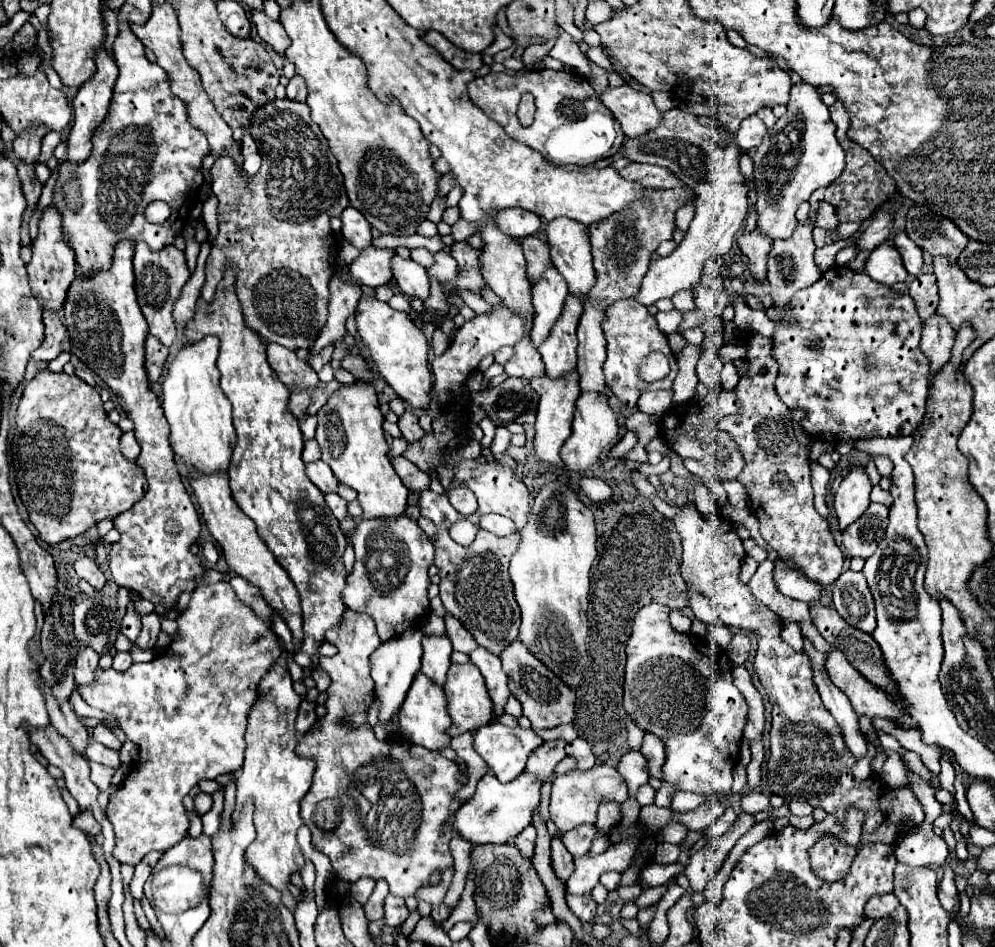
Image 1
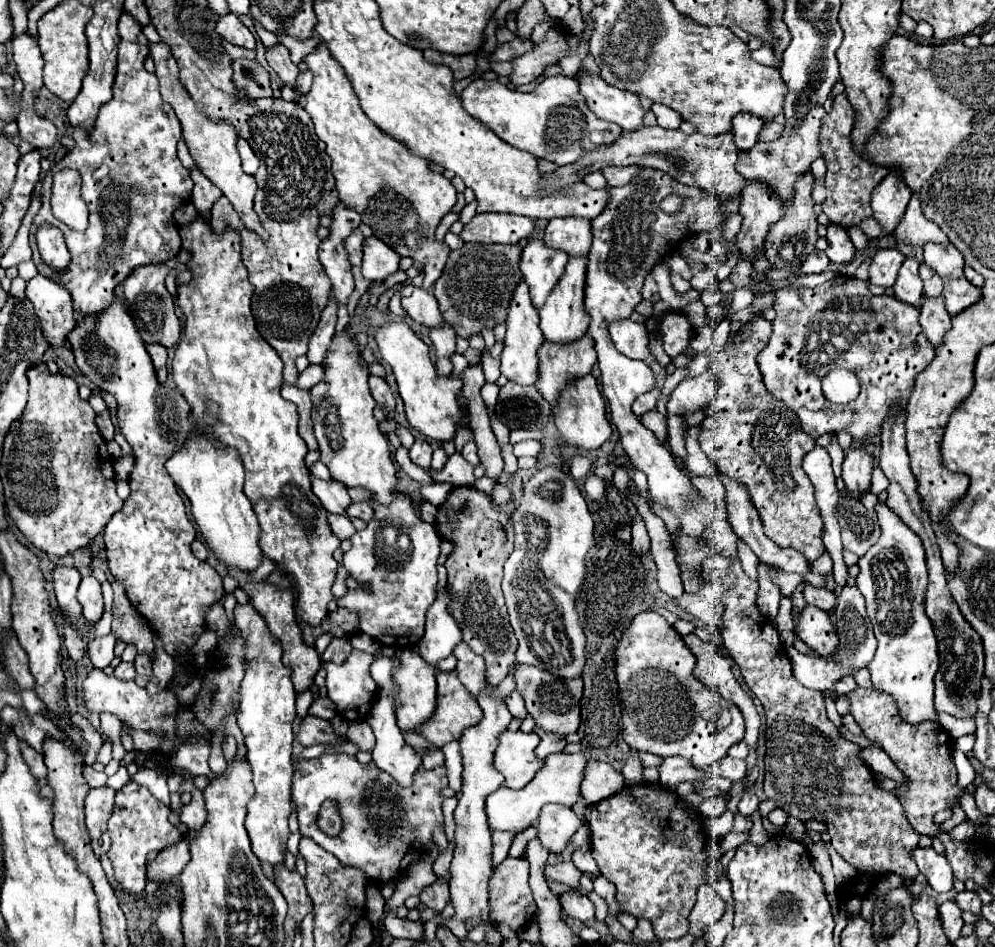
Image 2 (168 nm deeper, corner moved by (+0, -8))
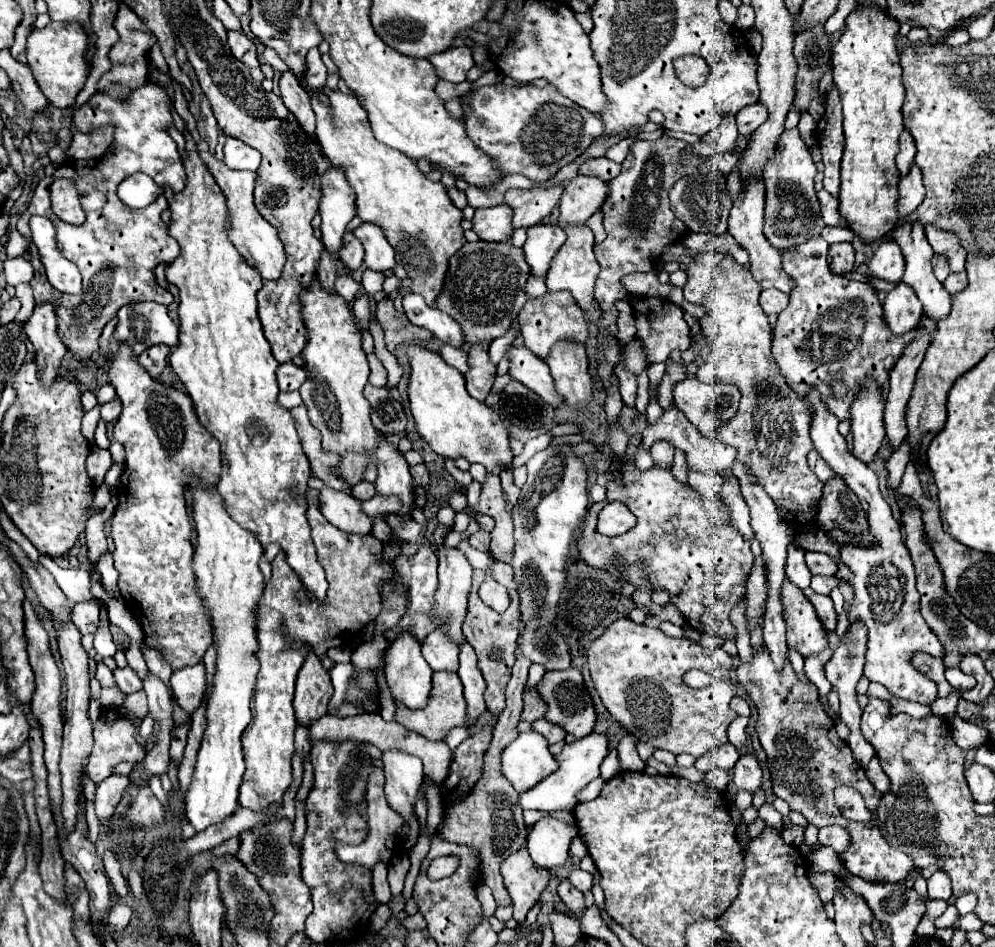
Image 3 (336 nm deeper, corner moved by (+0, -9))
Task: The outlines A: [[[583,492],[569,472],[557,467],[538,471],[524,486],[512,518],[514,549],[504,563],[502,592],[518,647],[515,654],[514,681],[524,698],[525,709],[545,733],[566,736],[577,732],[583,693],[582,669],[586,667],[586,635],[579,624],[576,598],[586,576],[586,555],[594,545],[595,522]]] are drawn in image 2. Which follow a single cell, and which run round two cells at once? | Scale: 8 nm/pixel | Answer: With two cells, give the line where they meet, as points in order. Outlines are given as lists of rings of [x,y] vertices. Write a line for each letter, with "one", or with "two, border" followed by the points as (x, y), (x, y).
A: two, border (515, 664), (537, 665), (561, 678), (582, 677)

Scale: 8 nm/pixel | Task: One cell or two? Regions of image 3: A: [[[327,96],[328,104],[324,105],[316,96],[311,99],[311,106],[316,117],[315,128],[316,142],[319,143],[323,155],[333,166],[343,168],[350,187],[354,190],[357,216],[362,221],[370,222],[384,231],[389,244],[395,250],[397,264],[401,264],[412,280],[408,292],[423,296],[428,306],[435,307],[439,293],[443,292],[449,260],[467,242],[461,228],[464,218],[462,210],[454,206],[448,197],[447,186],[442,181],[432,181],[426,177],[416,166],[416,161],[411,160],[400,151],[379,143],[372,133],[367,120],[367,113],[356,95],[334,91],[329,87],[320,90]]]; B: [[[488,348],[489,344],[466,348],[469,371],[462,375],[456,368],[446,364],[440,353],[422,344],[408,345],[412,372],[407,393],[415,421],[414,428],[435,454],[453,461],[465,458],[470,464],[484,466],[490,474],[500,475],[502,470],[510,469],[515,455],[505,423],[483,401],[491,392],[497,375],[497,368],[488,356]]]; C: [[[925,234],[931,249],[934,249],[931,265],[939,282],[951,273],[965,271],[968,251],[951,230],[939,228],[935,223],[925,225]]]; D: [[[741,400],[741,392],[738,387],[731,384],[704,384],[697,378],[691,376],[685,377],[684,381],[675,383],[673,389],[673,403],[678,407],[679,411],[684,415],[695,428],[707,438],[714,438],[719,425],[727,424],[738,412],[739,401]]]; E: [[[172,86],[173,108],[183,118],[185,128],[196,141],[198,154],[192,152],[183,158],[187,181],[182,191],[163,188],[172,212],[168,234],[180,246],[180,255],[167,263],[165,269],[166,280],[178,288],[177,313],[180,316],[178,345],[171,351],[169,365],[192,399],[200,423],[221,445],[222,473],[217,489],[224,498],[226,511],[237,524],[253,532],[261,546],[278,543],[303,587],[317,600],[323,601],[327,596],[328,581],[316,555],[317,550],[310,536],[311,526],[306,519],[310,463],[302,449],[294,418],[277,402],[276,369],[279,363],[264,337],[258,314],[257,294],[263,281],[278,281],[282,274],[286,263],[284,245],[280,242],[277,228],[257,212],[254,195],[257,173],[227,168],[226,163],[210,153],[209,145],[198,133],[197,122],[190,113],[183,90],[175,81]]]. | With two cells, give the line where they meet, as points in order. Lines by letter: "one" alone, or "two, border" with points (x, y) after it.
A: one
B: two, border (465, 375), (466, 390), (474, 398), (482, 400)
C: two, border (934, 253), (942, 254), (946, 258), (951, 272)
D: one
E: two, border (198, 154), (225, 199), (226, 232), (229, 240), (259, 274), (262, 281)

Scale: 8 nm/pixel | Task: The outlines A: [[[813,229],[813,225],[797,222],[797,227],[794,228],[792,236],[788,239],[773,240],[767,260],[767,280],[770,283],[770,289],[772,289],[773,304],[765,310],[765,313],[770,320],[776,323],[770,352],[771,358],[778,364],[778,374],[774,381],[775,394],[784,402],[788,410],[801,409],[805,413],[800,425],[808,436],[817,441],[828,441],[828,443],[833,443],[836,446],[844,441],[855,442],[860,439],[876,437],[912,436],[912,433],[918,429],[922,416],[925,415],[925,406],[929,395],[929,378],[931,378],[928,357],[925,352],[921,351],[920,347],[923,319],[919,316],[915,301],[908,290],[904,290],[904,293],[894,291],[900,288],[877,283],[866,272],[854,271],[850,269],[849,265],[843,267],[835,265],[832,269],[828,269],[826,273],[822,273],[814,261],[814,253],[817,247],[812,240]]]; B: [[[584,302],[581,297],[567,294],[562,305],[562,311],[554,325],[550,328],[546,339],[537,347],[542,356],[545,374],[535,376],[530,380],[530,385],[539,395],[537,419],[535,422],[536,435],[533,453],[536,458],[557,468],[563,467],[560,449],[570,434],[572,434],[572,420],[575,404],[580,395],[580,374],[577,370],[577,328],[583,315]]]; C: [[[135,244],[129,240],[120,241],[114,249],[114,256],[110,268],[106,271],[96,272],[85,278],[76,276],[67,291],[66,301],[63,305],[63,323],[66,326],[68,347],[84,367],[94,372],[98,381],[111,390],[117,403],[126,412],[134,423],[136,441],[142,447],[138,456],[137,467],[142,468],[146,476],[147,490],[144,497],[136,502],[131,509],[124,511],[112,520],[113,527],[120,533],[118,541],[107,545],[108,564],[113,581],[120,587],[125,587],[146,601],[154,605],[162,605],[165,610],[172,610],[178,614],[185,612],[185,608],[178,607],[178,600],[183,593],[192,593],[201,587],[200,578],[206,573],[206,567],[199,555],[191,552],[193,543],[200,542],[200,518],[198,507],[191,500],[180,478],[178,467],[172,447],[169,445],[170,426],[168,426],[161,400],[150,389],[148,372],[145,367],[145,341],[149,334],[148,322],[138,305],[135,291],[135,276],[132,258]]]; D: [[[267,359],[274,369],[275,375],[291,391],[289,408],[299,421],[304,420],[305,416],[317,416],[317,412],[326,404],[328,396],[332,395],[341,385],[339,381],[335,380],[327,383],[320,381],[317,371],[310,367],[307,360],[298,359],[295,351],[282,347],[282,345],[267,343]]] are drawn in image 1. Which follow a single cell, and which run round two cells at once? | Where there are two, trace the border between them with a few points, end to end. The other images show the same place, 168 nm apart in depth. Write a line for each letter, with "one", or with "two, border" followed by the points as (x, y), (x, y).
A: two, border (822, 273), (813, 283), (798, 289), (789, 298), (788, 302), (773, 304)
B: two, border (576, 369), (573, 368), (562, 376), (557, 377), (550, 377), (545, 374)
C: one
D: two, border (291, 392), (303, 390), (310, 394), (310, 402), (305, 411), (306, 415)

